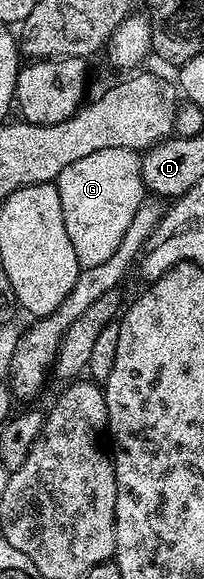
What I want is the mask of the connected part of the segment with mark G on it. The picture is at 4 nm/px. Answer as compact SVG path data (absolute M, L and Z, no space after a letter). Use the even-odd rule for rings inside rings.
M132 148L96 150L96 154L88 154L88 158L80 158L80 162L68 165L58 175L56 183L60 194L60 206L64 210L64 226L68 238L72 238L72 250L76 250L79 265L82 268L91 268L100 266L100 262L108 262L108 258L116 254L116 246L124 242L124 234L128 226L132 226L132 218L144 199L139 153Z

